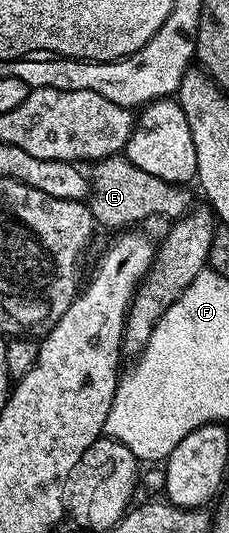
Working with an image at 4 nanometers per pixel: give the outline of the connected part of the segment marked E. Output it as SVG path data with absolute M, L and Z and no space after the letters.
M125 155L102 157L93 162L94 173L89 174L90 191L88 204L95 222L106 229L122 231L134 227L137 221L146 221L149 217L170 217L177 219L190 212L192 202L185 184L174 184L150 175L136 167Z

